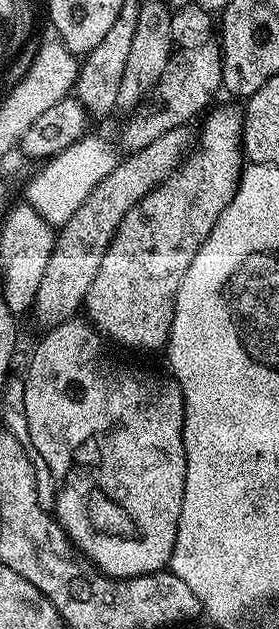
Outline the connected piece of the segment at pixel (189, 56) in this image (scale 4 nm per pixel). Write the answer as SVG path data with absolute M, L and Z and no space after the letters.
M209 42L202 46L173 51L165 72L147 97L146 103L127 117L129 120L120 132L120 144L125 148L123 151L128 154L137 152L150 146L154 138L162 138L162 134L170 130L185 127L192 122L188 120L194 119L196 115L199 117L213 103L211 100L221 88L222 58L219 43Z

